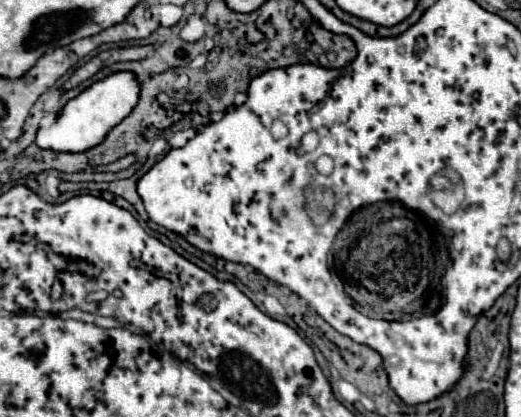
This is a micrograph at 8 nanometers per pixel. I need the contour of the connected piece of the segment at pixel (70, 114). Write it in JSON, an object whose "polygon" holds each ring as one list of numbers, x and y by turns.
{"polygon":[[128,71,110,75,102,81,96,81,94,85,90,85,78,97,70,99,64,105,64,109,58,113,58,119,54,125,38,131,36,145,42,149,58,151,58,153,88,151,88,149,100,145,106,139,108,131,112,127,116,127,136,107,138,97,140,97,140,85,136,83,136,79,132,79,132,75,128,75]]}

